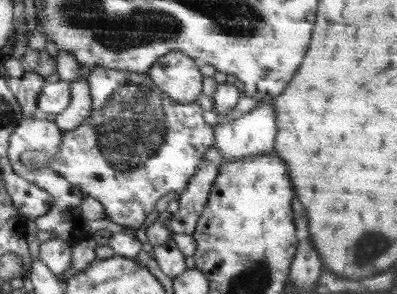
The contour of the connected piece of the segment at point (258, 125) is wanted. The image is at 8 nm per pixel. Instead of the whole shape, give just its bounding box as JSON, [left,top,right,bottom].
[213,101,278,163]

